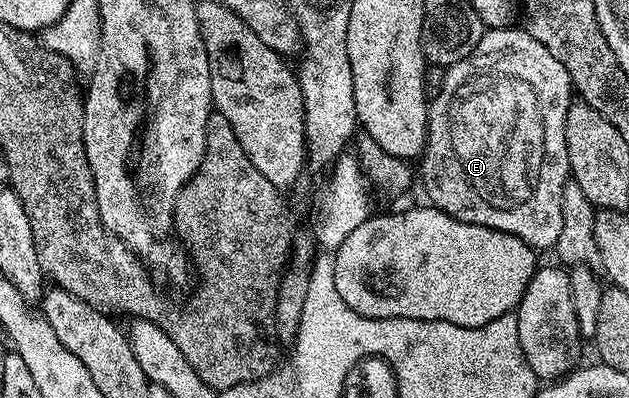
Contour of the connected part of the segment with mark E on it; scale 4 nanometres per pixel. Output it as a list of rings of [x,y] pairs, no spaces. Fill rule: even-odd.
[[[516,26],[499,27],[486,30],[485,36],[475,45],[475,49],[467,57],[457,63],[452,63],[445,72],[445,80],[441,91],[432,96],[429,105],[429,141],[425,145],[425,153],[419,160],[419,179],[425,182],[425,191],[429,194],[428,202],[438,207],[443,213],[455,217],[464,223],[474,223],[490,227],[503,233],[511,233],[522,239],[528,247],[542,249],[541,247],[556,248],[559,233],[563,233],[563,189],[570,182],[569,158],[567,157],[567,109],[574,102],[575,92],[573,82],[565,66],[540,43],[531,37],[529,32],[518,29]]]

